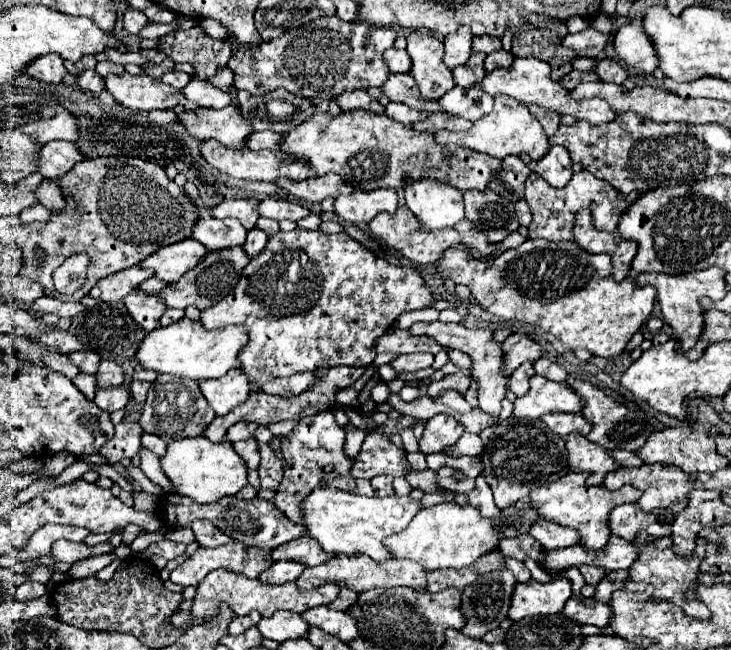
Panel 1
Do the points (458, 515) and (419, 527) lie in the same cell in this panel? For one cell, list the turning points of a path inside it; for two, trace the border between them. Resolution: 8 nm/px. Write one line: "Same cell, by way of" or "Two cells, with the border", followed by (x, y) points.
Same cell, by way of (438, 522)

